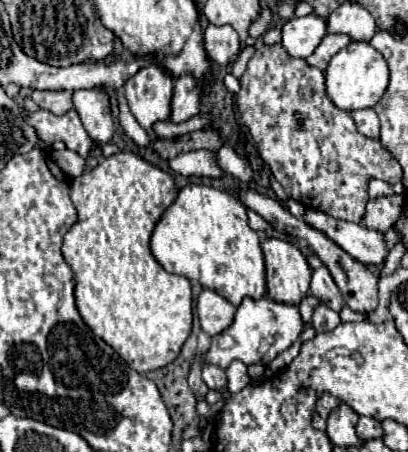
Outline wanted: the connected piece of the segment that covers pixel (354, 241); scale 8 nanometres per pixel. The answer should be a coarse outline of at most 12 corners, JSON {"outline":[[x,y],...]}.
{"outline":[[307,209],[305,221],[353,259],[383,265],[383,233]]}

